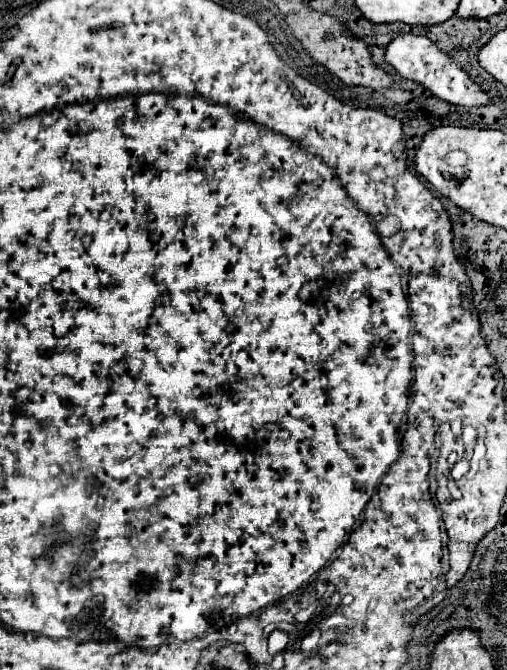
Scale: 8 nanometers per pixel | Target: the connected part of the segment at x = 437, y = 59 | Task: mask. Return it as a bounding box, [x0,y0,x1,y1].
[385,35,491,107]

